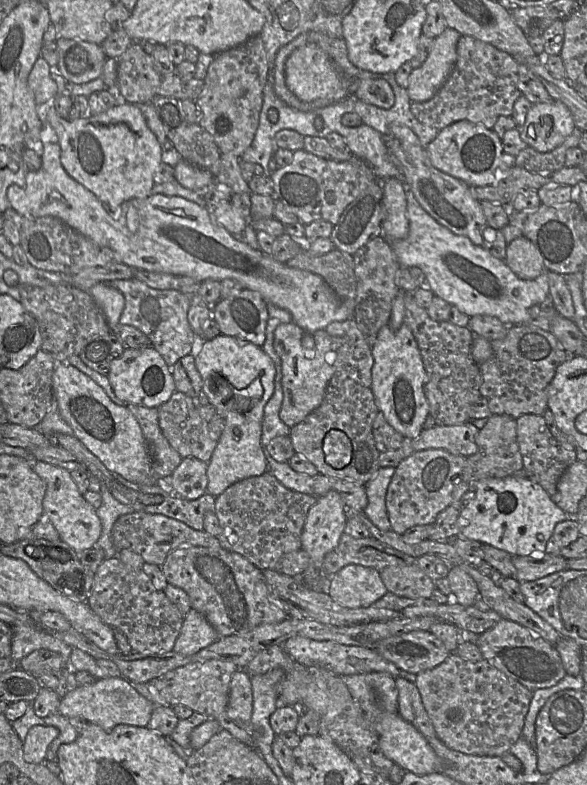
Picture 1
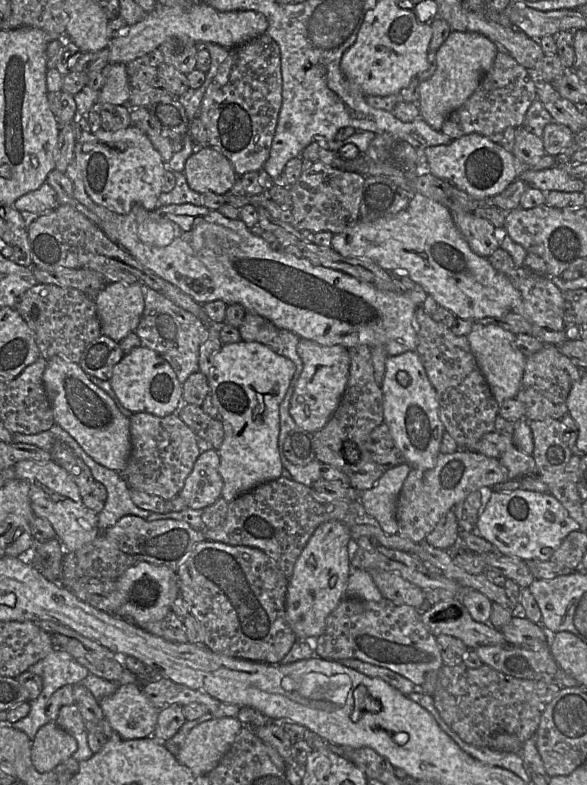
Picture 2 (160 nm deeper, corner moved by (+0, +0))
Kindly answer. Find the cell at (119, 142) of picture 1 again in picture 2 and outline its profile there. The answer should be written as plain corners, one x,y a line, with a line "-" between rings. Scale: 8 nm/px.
131,125
117,131
106,131
103,128
93,133
81,131
75,143
74,154
74,159
81,170
85,191
94,203
119,215
128,215
134,204
140,204
148,211
157,208
157,201
162,193
166,163
147,135
139,128

